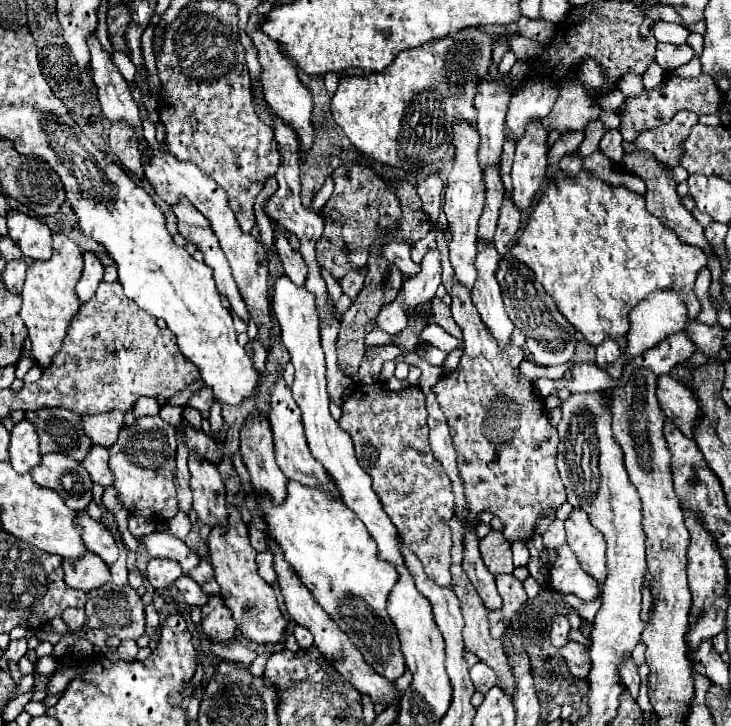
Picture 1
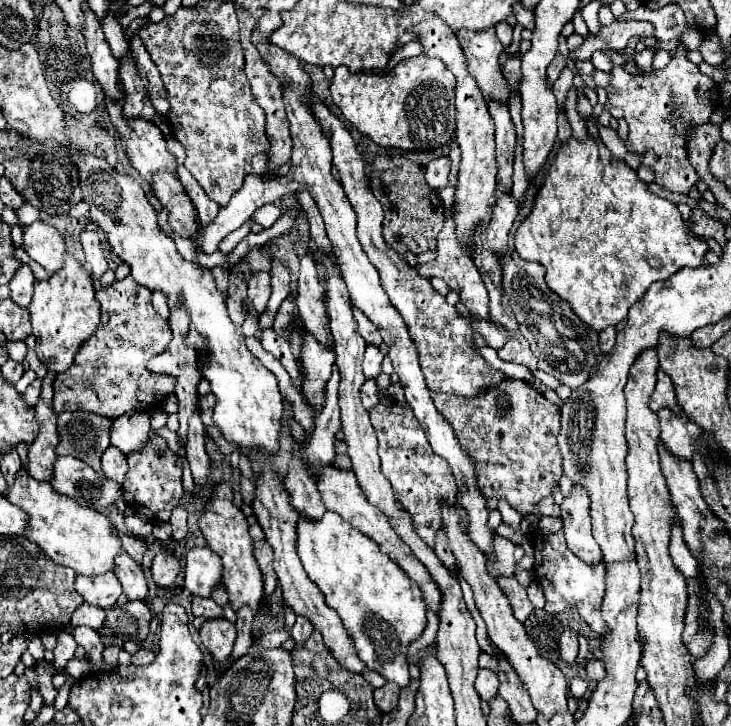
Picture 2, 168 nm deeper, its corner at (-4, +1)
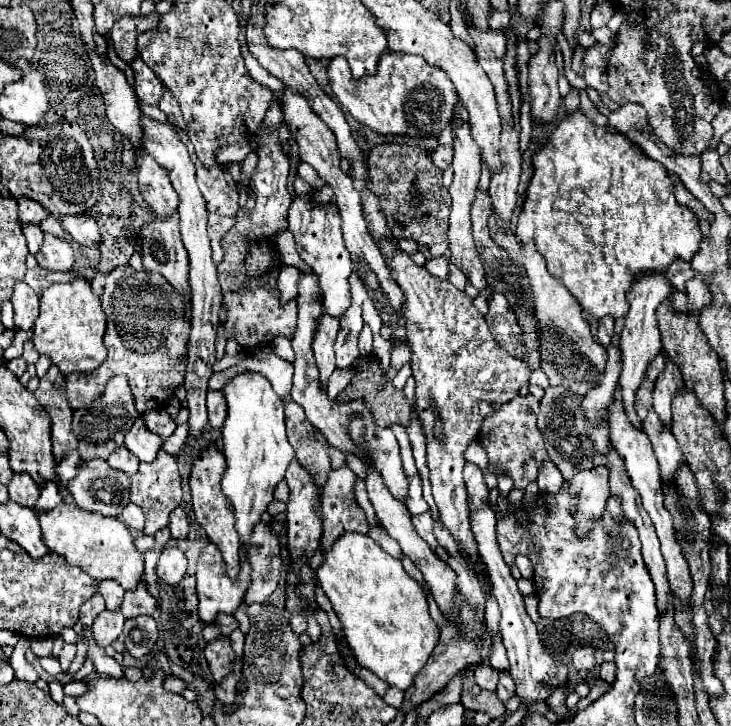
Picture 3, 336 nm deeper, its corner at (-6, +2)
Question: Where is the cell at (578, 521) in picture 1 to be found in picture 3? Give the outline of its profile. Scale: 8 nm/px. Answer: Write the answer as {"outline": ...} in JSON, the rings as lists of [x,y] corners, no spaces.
{"outline":[[[596,466],[592,470],[584,470],[570,480],[570,492],[578,496],[578,512],[576,512],[576,532],[584,536],[592,522],[600,518],[604,512],[606,500],[610,496],[608,488],[608,468]]]}

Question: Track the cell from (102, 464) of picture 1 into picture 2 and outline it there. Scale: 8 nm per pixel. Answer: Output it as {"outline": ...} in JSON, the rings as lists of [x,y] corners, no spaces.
{"outline":[[[108,447],[102,455],[102,471],[108,479],[114,479],[116,483],[122,483],[124,481],[124,475],[128,471],[128,465],[126,465],[126,455],[122,451],[118,451],[116,447]]]}

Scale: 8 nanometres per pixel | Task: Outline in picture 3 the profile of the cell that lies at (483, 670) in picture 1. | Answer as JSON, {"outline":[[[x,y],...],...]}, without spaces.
{"outline":[[[480,664],[474,670],[476,676],[476,684],[484,690],[496,690],[498,684],[498,670],[494,670],[490,664]]]}

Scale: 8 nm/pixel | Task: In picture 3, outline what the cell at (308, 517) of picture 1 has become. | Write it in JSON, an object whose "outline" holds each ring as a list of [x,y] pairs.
{"outline":[[[362,534],[342,536],[324,556],[326,560],[316,570],[316,576],[320,580],[322,590],[330,598],[334,612],[342,622],[348,646],[352,646],[354,656],[378,678],[406,692],[414,684],[414,676],[426,666],[432,650],[438,646],[440,636],[440,630],[428,612],[428,602],[422,592],[422,586],[412,576],[406,574],[400,560],[384,552],[370,536]]]}

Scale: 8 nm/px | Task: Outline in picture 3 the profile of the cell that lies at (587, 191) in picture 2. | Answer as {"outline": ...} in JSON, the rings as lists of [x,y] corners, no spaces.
{"outline":[[[580,108],[576,112],[570,112],[564,116],[564,120],[560,120],[558,128],[548,136],[548,142],[532,156],[532,166],[534,166],[534,176],[530,180],[530,186],[526,190],[526,200],[524,200],[524,206],[522,206],[522,212],[518,216],[518,224],[516,224],[516,240],[520,244],[528,242],[530,236],[534,238],[534,244],[536,244],[536,250],[546,258],[546,264],[548,264],[548,272],[552,276],[556,276],[558,280],[562,280],[562,284],[568,288],[568,292],[572,296],[578,298],[578,302],[582,304],[582,308],[592,314],[594,318],[602,318],[606,314],[614,316],[614,318],[620,318],[620,316],[626,316],[628,312],[628,300],[626,300],[626,292],[628,288],[632,286],[632,280],[638,272],[644,272],[644,270],[660,270],[660,272],[666,272],[676,258],[684,258],[686,262],[692,260],[692,256],[698,252],[698,246],[700,246],[700,240],[702,240],[702,234],[698,230],[698,218],[692,210],[688,210],[686,206],[678,204],[676,198],[674,198],[674,186],[672,186],[672,180],[668,176],[668,170],[664,166],[660,166],[660,162],[654,162],[652,158],[648,158],[644,154],[644,150],[624,138],[620,132],[612,132],[610,128],[604,128],[604,126],[596,126]]]}

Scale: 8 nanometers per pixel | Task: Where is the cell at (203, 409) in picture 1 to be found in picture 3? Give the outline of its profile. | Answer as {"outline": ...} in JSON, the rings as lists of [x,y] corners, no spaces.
{"outline":[[[208,390],[208,422],[212,424],[212,428],[220,430],[224,426],[224,418],[226,418],[226,402],[224,402],[224,394],[220,390]]]}

